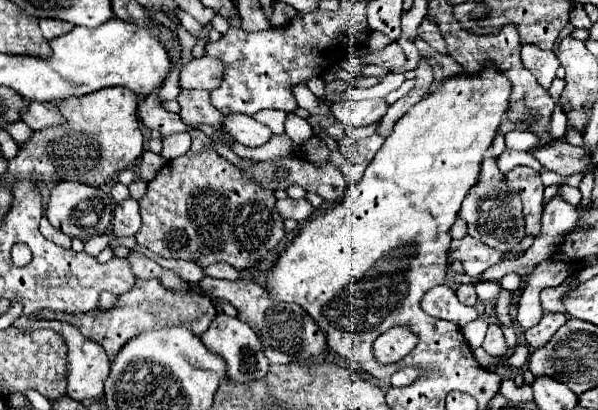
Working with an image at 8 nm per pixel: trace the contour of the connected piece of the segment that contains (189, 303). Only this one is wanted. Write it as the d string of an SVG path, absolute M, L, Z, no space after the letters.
M136 280L134 288L122 296L118 296L118 304L112 310L106 312L98 312L94 314L64 314L64 312L54 312L54 310L38 310L34 312L36 320L64 320L74 324L86 338L90 338L92 342L98 342L110 362L114 360L114 354L118 354L118 350L134 336L142 334L142 332L150 332L150 330L158 330L162 326L184 326L188 330L192 330L196 336L200 336L210 322L216 316L216 308L212 304L212 300L204 294L196 294L196 292L172 292L166 290L158 280Z

